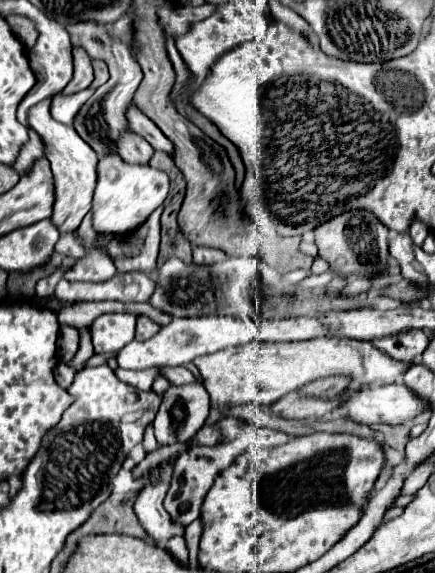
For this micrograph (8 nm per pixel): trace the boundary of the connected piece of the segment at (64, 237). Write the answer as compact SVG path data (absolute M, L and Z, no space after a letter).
M60 234L58 238L58 244L54 244L54 250L58 254L64 254L64 256L70 256L74 260L80 260L86 256L86 248L84 248L84 242L78 234Z

